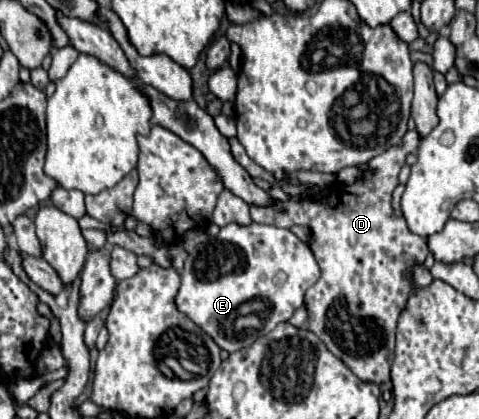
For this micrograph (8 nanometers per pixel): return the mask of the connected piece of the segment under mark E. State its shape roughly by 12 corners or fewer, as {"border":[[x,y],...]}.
{"border":[[227,224],[175,304],[231,354],[303,306],[319,266],[291,230]]}

